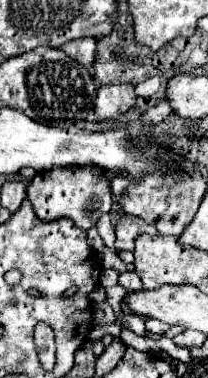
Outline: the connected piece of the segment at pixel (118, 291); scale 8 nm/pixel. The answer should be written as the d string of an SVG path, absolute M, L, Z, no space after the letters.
M119 284L106 288L107 303L111 305L116 315L116 324L121 324L124 312L122 311L122 302L127 291Z

